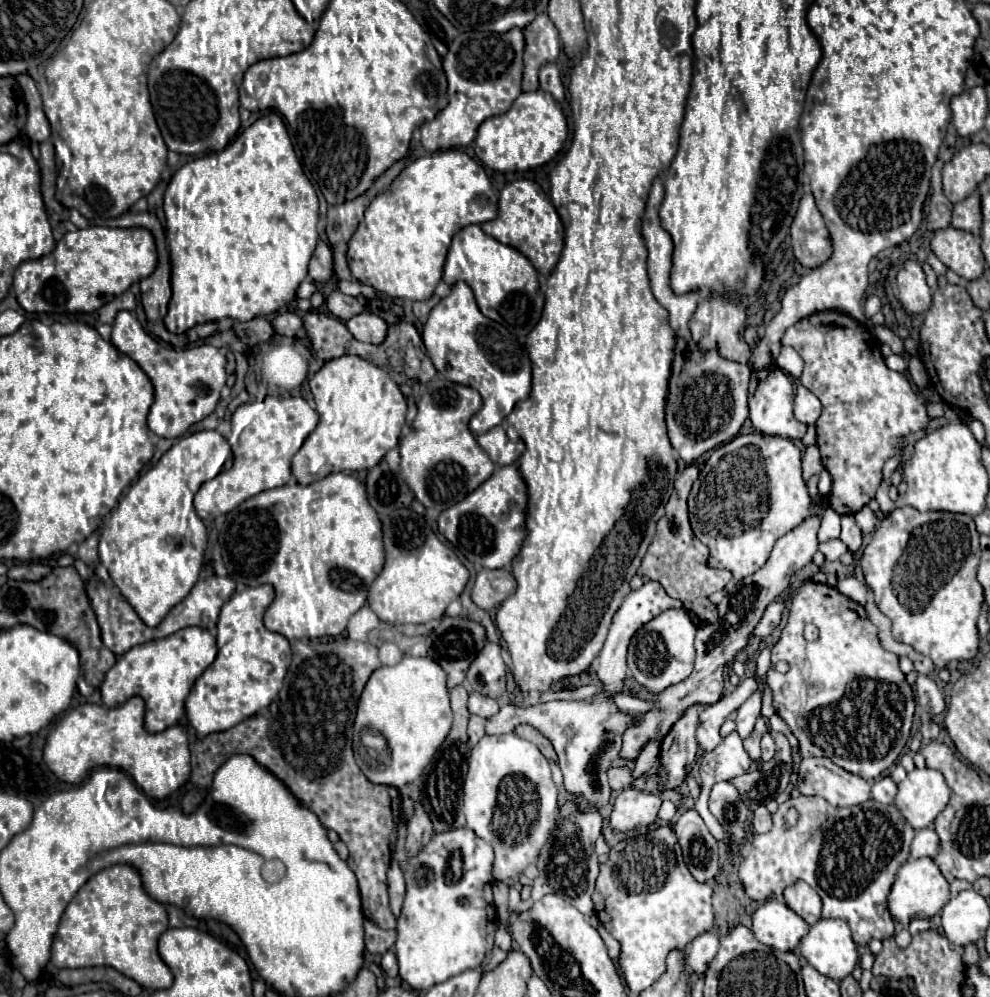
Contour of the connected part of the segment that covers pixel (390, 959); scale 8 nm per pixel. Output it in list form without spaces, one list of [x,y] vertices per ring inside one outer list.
[[[391,950],[383,954],[381,968],[383,968],[383,972],[385,972],[389,978],[397,978],[397,960],[395,960],[395,954],[393,954]]]

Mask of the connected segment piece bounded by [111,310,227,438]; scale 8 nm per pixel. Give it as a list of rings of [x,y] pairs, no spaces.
[[[121,310],[113,324],[113,346],[133,358],[155,386],[155,402],[147,416],[147,426],[161,438],[177,438],[187,428],[207,418],[219,402],[219,392],[227,382],[226,357],[215,346],[203,344],[195,348],[173,348],[153,340],[129,312]]]

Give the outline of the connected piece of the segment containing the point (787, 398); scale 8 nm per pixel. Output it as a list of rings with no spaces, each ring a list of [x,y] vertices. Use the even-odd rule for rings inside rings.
[[[771,366],[765,370],[755,370],[751,374],[751,384],[749,384],[749,418],[753,422],[753,428],[757,428],[759,432],[769,434],[769,436],[801,440],[807,432],[807,426],[793,418],[793,398],[795,398],[793,384],[783,374],[783,370],[779,370],[777,366]]]

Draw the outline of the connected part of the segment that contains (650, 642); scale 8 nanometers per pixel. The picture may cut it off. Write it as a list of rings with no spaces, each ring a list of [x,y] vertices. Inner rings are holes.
[[[683,608],[667,610],[641,626],[641,630],[637,630],[637,634],[631,638],[627,654],[627,664],[637,684],[651,694],[659,694],[665,688],[683,682],[693,672],[695,632],[697,628]]]

